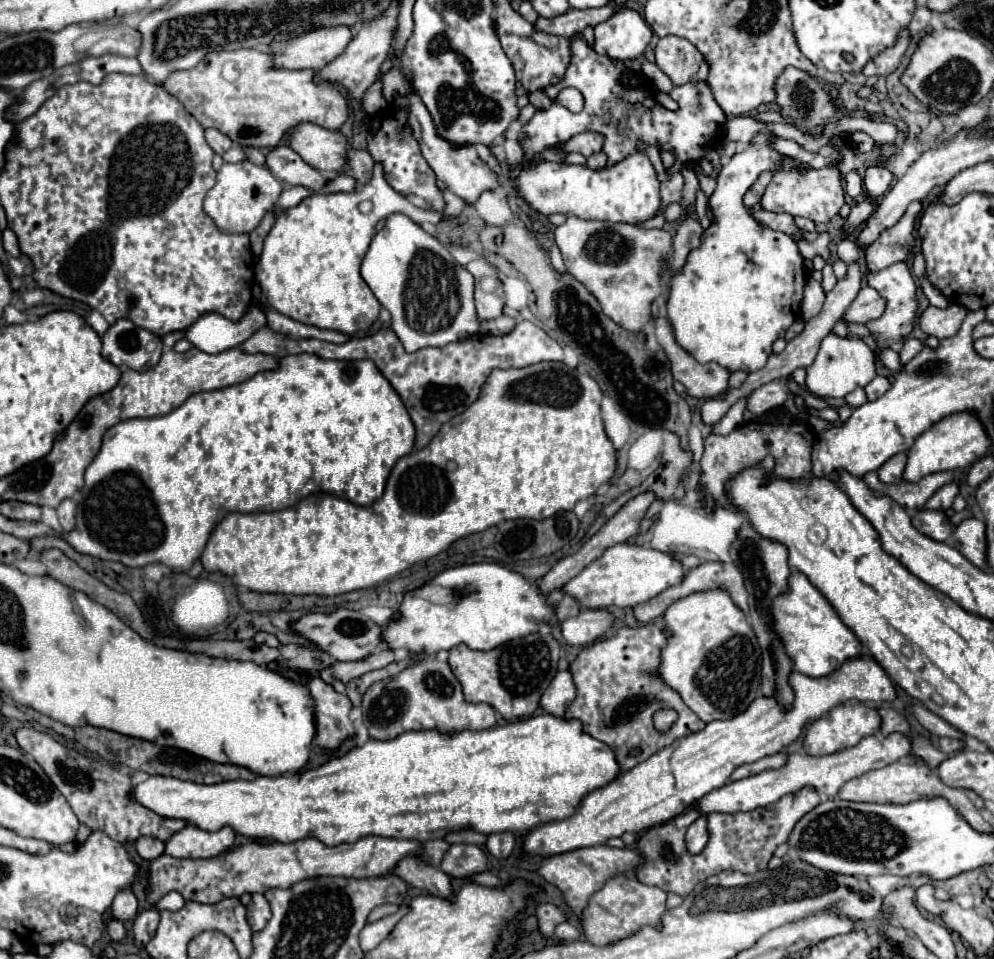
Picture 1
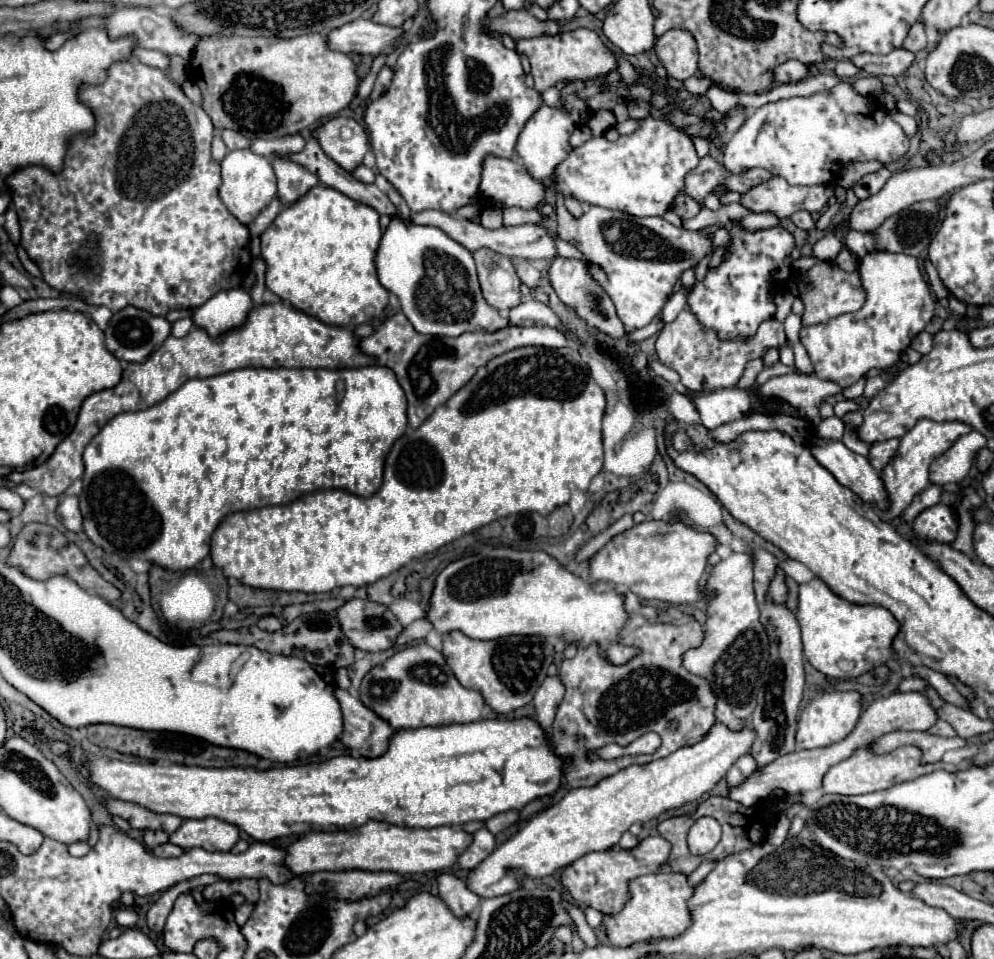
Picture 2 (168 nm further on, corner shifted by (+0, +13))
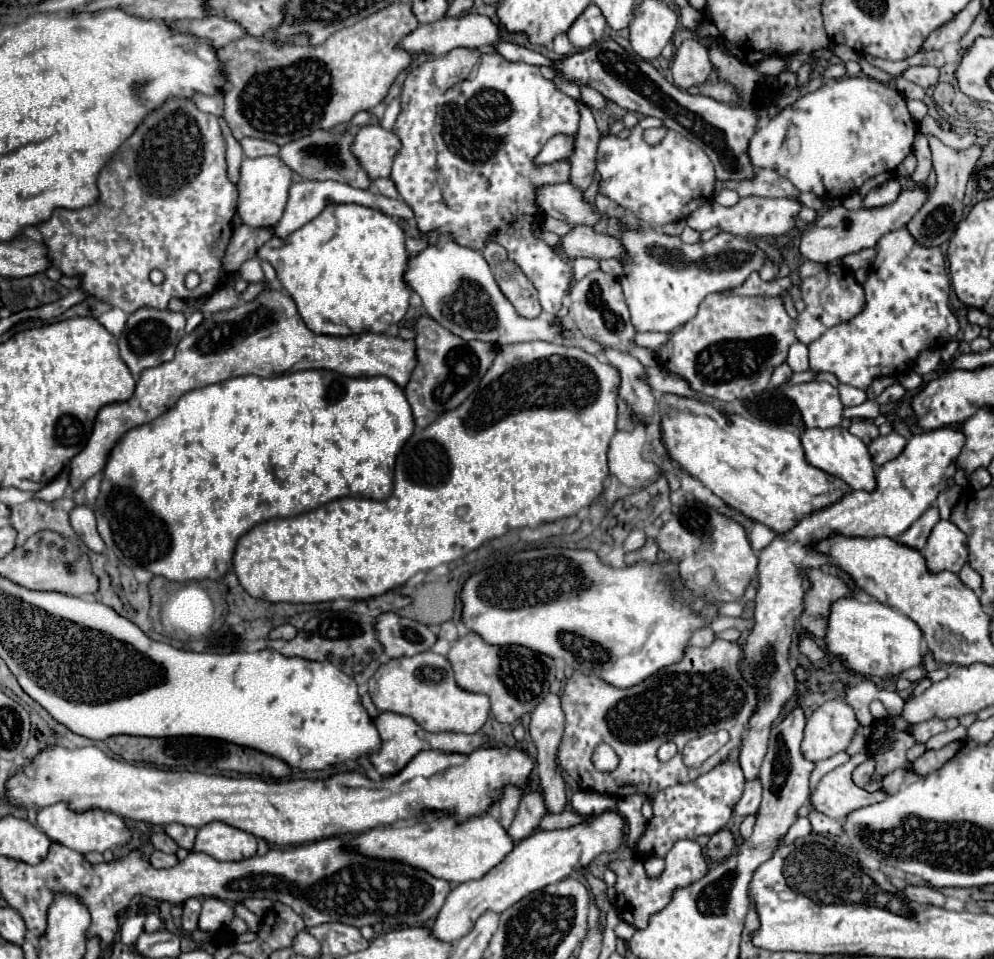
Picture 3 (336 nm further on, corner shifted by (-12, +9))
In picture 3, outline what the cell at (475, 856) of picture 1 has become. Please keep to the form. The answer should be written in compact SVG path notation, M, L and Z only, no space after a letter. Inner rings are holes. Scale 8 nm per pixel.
M526 793L520 801L518 807L518 819L512 821L512 827L508 829L510 839L522 841L524 837L528 837L540 823L540 819L545 815L545 803L540 793Z

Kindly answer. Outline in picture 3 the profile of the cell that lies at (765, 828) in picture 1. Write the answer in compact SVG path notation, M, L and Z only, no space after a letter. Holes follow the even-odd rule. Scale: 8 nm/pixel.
M720 829L718 833L710 835L708 845L706 845L704 851L706 851L706 855L712 863L718 863L718 861L730 857L734 847L736 847L736 839L734 839L732 831L730 829Z

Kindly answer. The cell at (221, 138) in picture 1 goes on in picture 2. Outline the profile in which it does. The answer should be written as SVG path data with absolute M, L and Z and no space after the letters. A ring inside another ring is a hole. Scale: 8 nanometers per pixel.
M230 129L222 131L222 139L224 139L224 143L226 143L226 147L230 151L234 151L234 149L248 149L252 145L250 139L246 139L244 135L240 135L236 131L230 131Z

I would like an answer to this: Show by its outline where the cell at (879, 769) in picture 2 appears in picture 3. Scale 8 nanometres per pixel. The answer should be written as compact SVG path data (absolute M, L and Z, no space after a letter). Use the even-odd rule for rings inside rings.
M868 745L860 753L852 755L852 759L848 763L826 773L822 777L818 789L814 793L810 793L810 803L814 805L814 809L832 817L832 819L842 819L854 809L884 801L888 795L884 789L870 793L852 781L854 767L858 767L866 759L870 759Z

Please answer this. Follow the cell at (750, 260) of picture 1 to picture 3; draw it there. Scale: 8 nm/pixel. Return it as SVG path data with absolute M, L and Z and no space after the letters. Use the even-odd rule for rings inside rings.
M844 77L798 97L750 139L754 167L776 167L798 191L844 199L878 173L894 171L910 153L918 125L894 87L866 77Z

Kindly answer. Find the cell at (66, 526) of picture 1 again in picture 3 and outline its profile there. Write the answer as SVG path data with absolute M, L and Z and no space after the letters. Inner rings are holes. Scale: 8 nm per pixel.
M78 505L70 511L70 523L74 527L74 531L78 533L78 537L86 543L86 547L94 553L102 553L104 549L104 541L96 531L96 517L94 511L86 505Z

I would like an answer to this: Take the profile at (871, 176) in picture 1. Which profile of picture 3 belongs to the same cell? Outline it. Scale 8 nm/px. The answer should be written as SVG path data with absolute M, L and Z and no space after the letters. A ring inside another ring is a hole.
M888 179L886 183L882 183L880 187L872 189L866 197L864 197L864 207L882 207L882 205L888 205L892 203L898 195L900 195L902 187L898 183L898 179Z

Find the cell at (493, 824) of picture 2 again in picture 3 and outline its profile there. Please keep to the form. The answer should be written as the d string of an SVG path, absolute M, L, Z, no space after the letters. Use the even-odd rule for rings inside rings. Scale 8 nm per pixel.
M562 811L562 813L554 813L554 815L544 815L544 819L540 821L542 829L564 829L564 827L572 827L576 823L580 823L582 817L574 811Z

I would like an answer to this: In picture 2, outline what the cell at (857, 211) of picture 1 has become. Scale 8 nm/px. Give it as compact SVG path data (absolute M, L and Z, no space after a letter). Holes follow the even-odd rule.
M824 237L822 241L818 241L814 247L812 247L812 257L816 259L822 259L822 261L834 261L836 255L844 249L844 243L838 241L836 237Z

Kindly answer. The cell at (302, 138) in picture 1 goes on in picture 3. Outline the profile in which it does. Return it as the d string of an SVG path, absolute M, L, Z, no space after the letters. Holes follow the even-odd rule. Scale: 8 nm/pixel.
M366 125L356 133L350 149L354 149L354 157L358 157L358 163L374 181L378 177L390 177L392 159L400 149L400 141L392 131L384 131L380 125Z

